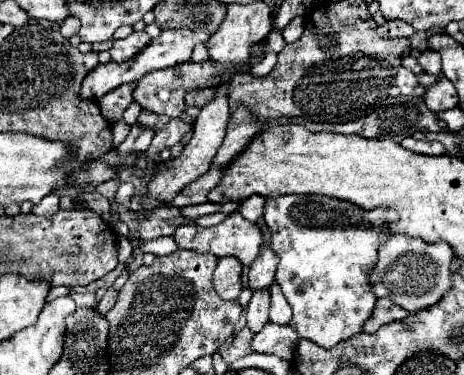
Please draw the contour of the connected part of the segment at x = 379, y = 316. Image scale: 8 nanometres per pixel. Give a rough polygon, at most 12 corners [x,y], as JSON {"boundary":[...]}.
{"boundary":[[377,299],[363,333],[375,333],[381,325],[403,321],[409,313],[391,303]]}

